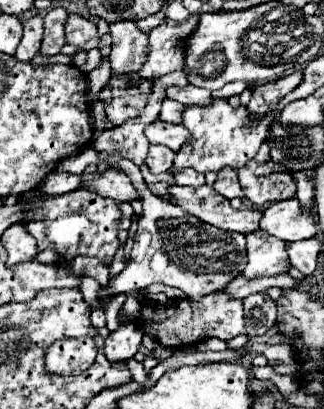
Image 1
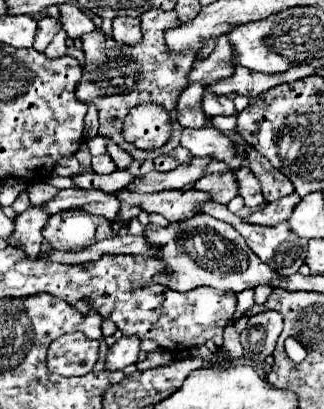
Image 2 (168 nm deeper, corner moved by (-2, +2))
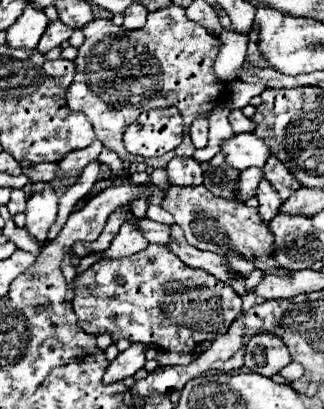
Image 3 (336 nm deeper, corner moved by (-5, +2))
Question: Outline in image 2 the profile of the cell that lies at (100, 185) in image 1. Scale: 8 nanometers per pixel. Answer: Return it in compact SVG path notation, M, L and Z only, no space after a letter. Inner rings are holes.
M122 188L116 192L116 198L120 202L132 202L134 206L140 206L146 212L162 214L168 222L182 222L196 214L196 206L200 202L210 200L208 194L198 190L164 190L164 192L128 192L128 188Z

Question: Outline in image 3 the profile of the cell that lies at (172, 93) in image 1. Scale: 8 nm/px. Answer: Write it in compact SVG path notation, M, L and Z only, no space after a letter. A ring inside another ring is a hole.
M231 110L229 122L231 122L235 134L243 134L243 132L253 132L255 130L255 122L251 118L243 116L241 110Z

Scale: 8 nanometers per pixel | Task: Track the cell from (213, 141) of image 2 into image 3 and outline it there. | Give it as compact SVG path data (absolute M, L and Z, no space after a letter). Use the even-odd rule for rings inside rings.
M237 134L231 140L223 142L223 154L227 156L227 164L231 168L263 168L267 156L271 156L271 148L267 148L265 140L259 140L255 134Z

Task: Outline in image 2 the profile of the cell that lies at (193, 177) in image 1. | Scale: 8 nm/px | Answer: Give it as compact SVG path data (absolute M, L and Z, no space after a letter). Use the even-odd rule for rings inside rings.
M230 170L224 174L206 174L194 184L194 188L208 192L208 196L212 196L212 200L220 204L228 204L238 194L238 184Z

